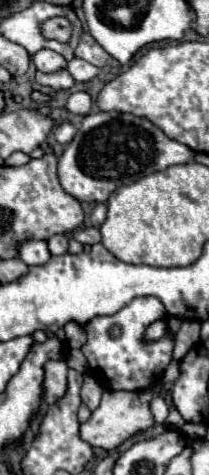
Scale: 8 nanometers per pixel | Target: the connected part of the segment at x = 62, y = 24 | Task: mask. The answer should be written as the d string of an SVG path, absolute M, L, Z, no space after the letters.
M57 17L57 19L49 19L47 23L43 23L41 31L43 31L41 35L45 39L55 39L59 43L69 43L69 39L73 35L73 25L65 17Z

